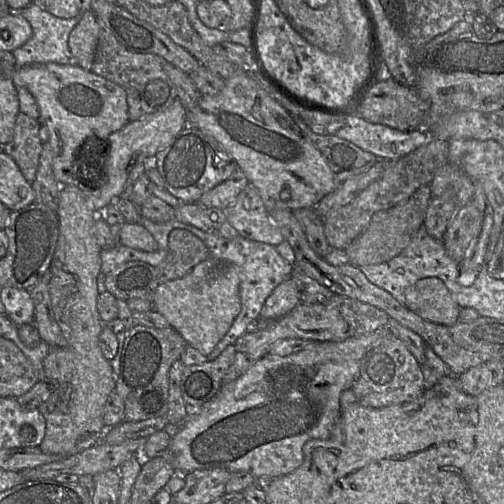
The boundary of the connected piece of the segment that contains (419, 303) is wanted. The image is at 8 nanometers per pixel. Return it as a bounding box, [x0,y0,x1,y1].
[404,280,460,326]

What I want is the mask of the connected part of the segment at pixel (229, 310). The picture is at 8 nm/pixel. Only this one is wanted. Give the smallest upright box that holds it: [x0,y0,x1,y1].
[153,257,241,356]

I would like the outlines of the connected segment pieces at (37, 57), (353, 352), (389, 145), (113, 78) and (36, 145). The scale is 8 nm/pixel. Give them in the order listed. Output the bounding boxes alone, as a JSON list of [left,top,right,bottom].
[[12,3,81,68],[168,326,392,484],[335,114,435,160],[91,18,176,121],[1,112,42,184]]

